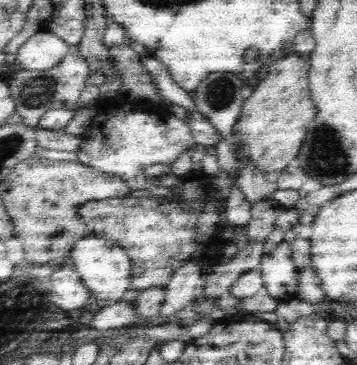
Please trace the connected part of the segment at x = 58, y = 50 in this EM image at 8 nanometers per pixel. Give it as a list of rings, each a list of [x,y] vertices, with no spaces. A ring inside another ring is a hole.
[[[40,32],[23,43],[17,63],[28,70],[47,71],[69,54],[69,44],[52,32]]]

